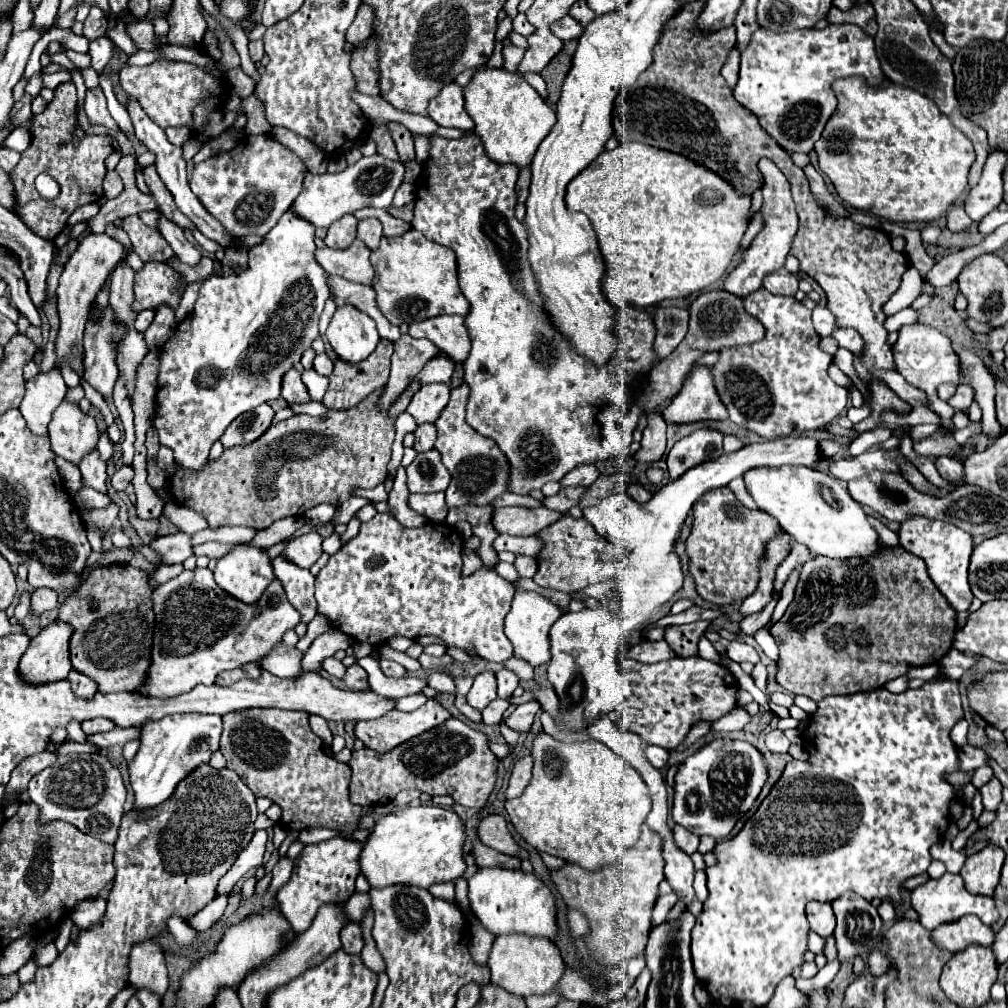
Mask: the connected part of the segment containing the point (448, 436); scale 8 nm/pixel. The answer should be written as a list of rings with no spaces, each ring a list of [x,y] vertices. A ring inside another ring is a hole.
[[[463,380],[461,386],[451,388],[451,398],[445,410],[441,412],[437,426],[437,440],[435,448],[443,456],[445,468],[451,472],[451,484],[445,490],[447,494],[447,508],[459,506],[489,506],[495,498],[507,494],[507,482],[511,482],[511,466],[507,466],[507,456],[491,442],[491,438],[481,436],[465,422],[465,406],[467,406],[469,386]]]

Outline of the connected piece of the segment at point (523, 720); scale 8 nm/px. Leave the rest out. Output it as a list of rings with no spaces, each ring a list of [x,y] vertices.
[[[527,702],[527,704],[519,704],[511,716],[507,718],[507,726],[511,726],[517,732],[529,732],[535,714],[541,710],[539,702]]]

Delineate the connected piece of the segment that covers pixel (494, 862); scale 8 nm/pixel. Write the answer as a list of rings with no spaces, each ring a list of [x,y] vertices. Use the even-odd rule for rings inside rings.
[[[475,844],[475,862],[479,868],[487,866],[505,866],[505,868],[521,868],[521,860],[517,856],[505,856],[493,848],[487,848],[485,844]]]

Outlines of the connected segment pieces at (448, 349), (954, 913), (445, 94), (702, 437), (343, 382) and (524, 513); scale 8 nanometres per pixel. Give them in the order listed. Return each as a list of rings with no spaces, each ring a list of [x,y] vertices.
[[[435,316],[409,326],[411,338],[427,338],[449,358],[463,362],[471,352],[471,338],[467,334],[463,316]]]
[[[943,874],[941,878],[935,878],[935,880],[929,880],[921,886],[917,886],[911,894],[911,906],[917,910],[919,914],[919,922],[927,928],[927,930],[933,930],[935,926],[939,924],[945,924],[945,922],[953,922],[965,914],[975,914],[981,918],[983,924],[989,924],[993,926],[997,920],[999,920],[999,912],[995,908],[995,902],[991,896],[981,896],[981,894],[969,894],[967,888],[965,888],[965,882],[961,878],[961,874]]]
[[[457,82],[443,86],[437,98],[429,102],[427,112],[439,126],[451,126],[459,130],[473,130],[475,126],[471,116],[465,112],[463,86],[459,86]]]
[[[699,428],[689,436],[675,442],[671,452],[667,454],[667,472],[669,480],[679,478],[689,468],[719,458],[723,454],[723,432],[713,428]]]
[[[379,340],[379,346],[375,348],[375,352],[365,358],[363,362],[351,364],[351,362],[343,362],[337,360],[333,374],[329,376],[329,390],[323,398],[323,404],[335,410],[343,410],[343,408],[353,408],[359,402],[363,402],[367,396],[371,396],[375,390],[381,390],[387,380],[389,380],[389,366],[391,366],[391,354],[393,354],[393,342],[391,340]]]
[[[495,508],[493,526],[501,534],[535,536],[539,530],[555,524],[563,514],[541,508]]]

